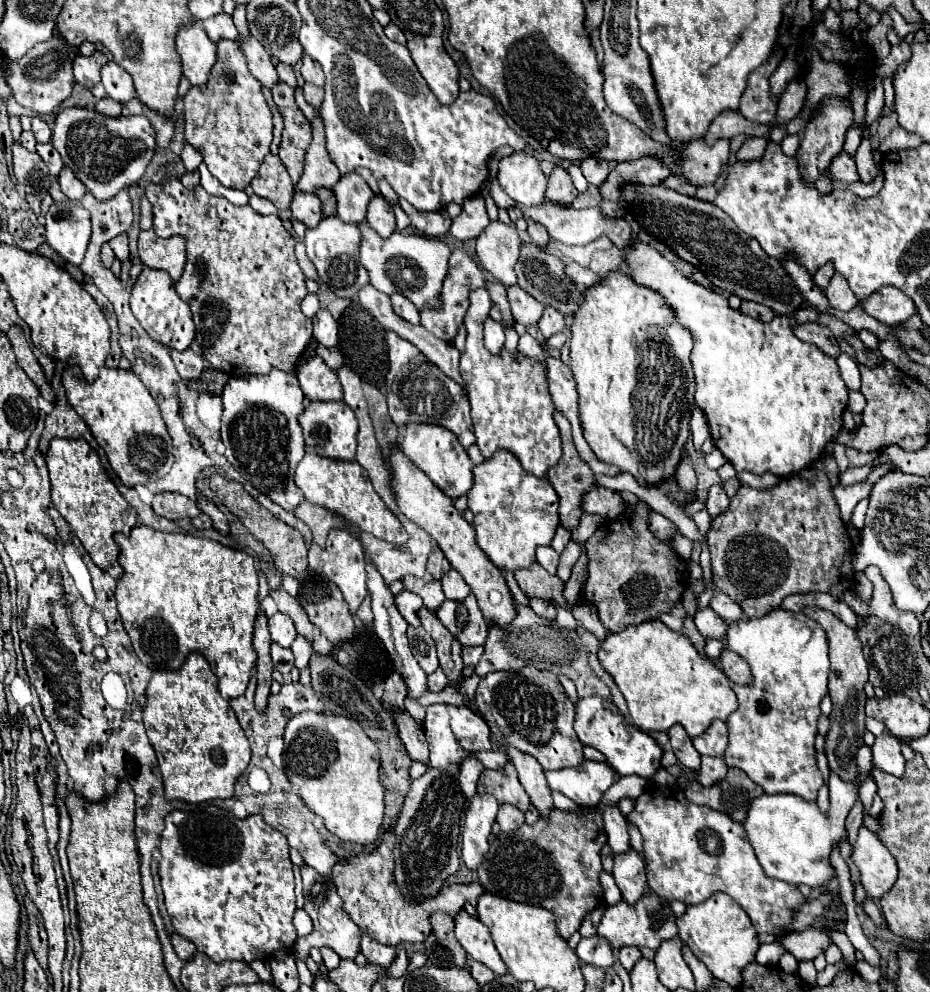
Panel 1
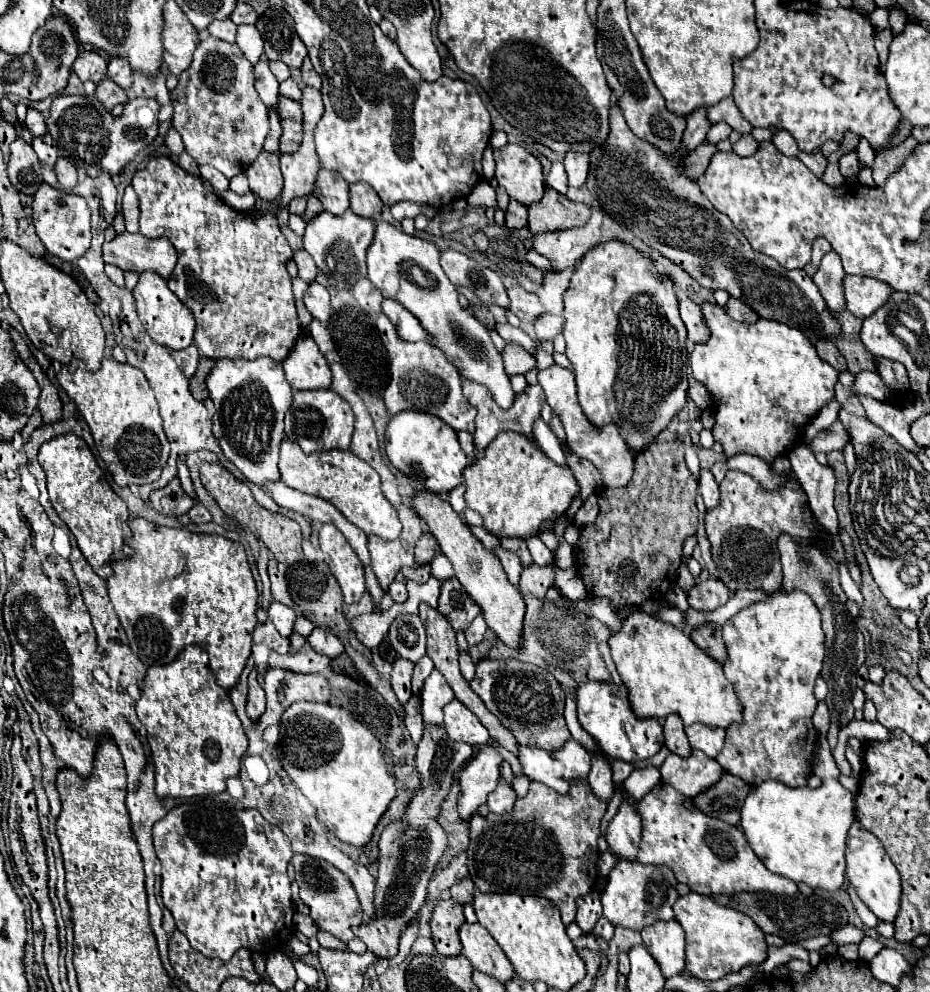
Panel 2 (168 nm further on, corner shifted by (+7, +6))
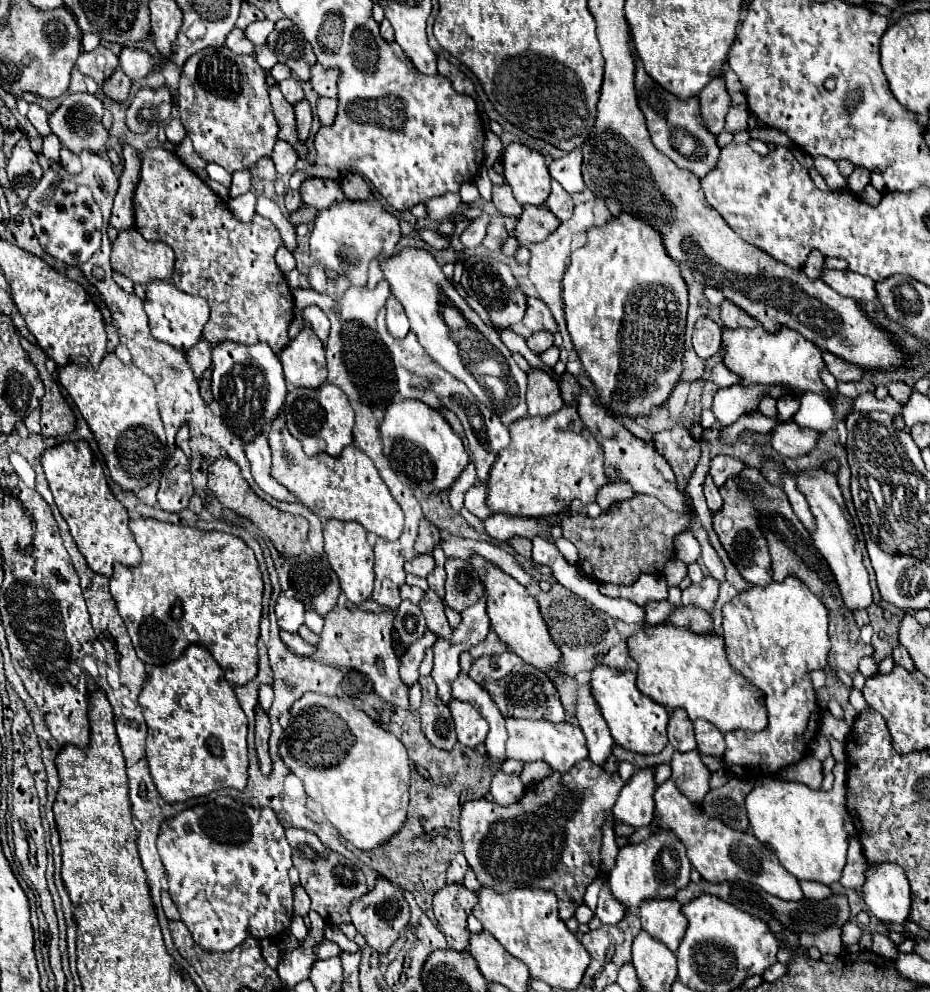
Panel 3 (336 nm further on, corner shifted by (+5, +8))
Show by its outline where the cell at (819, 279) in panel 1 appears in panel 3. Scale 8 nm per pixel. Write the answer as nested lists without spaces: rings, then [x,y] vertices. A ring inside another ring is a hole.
[[[813,250],[803,266],[805,274],[809,278],[821,278],[821,272],[823,272],[823,254],[819,250]]]

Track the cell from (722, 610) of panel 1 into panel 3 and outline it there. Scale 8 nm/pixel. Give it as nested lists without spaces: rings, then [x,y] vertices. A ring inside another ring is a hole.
[[[705,576],[703,582],[691,584],[687,590],[683,590],[683,606],[699,606],[707,612],[713,612],[717,596],[719,596],[719,580],[713,576]]]

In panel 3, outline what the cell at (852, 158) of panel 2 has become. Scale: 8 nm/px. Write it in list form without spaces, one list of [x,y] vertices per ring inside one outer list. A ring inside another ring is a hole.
[[[855,168],[853,170],[853,174],[847,178],[847,186],[855,192],[855,194],[861,194],[863,192],[863,188],[869,184],[869,180],[871,180],[871,172],[867,170],[867,168]]]

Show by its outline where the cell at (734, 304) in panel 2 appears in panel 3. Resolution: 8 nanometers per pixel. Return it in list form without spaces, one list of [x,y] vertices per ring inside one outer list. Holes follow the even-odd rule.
[[[723,300],[721,304],[721,320],[727,328],[757,328],[757,320],[751,318],[745,310],[739,310],[737,304],[731,304],[729,300]]]

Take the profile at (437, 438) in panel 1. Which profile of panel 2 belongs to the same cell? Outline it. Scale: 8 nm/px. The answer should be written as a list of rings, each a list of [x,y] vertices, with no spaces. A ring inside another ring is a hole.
[[[403,410],[389,420],[385,430],[385,452],[389,456],[389,462],[417,488],[429,490],[433,494],[451,492],[463,484],[463,470],[469,464],[467,454],[457,442],[455,430],[451,426],[445,426],[441,418],[415,410]]]

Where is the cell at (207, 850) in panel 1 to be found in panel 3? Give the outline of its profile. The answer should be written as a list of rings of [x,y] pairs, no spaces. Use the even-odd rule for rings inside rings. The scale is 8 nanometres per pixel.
[[[221,796],[221,798],[205,802],[205,804],[197,804],[193,808],[187,808],[183,812],[163,820],[163,826],[161,826],[159,836],[157,836],[157,850],[159,850],[159,856],[161,856],[163,866],[167,870],[171,900],[175,902],[183,924],[191,930],[193,940],[201,948],[205,948],[209,952],[229,952],[237,944],[241,944],[245,938],[255,938],[255,940],[275,938],[275,936],[279,936],[279,934],[289,930],[293,914],[295,914],[293,912],[293,886],[291,886],[291,880],[289,880],[289,874],[287,874],[289,868],[293,866],[293,862],[291,862],[291,846],[289,846],[289,842],[285,838],[283,824],[279,822],[277,814],[271,808],[253,808],[253,806],[247,806],[247,804],[243,804],[239,800],[233,800],[233,798],[227,798],[227,796]]]

